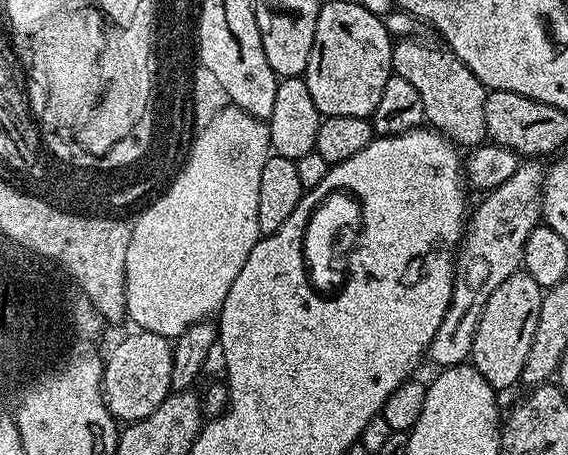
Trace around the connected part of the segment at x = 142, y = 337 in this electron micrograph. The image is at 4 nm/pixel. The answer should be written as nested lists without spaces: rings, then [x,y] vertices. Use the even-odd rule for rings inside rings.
[[[134,331],[133,335],[121,341],[106,357],[102,367],[102,394],[105,405],[114,418],[121,422],[136,422],[145,419],[155,412],[159,404],[169,397],[171,386],[171,364],[173,363],[172,347],[167,352],[167,360],[157,360],[153,338],[160,338],[158,333]],[[161,364],[167,366],[161,366]]]

